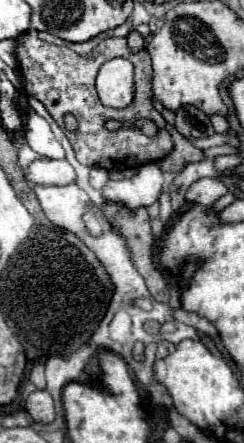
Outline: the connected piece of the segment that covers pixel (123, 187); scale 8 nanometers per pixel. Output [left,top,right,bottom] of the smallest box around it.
[103,164,163,212]

